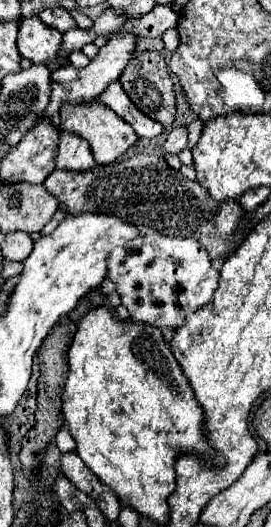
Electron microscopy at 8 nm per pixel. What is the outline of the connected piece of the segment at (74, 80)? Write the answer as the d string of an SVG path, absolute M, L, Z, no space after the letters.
M120 33L120 35L114 35L112 39L108 39L108 43L98 51L98 55L84 67L84 69L74 69L72 65L68 67L60 67L58 71L52 73L54 77L54 83L52 83L52 97L50 97L50 105L46 107L46 111L42 113L42 117L50 117L54 121L54 125L60 123L60 105L64 101L90 101L94 97L98 97L112 81L116 81L126 63L132 59L134 55L134 49L136 49L136 41L138 37L134 33Z

